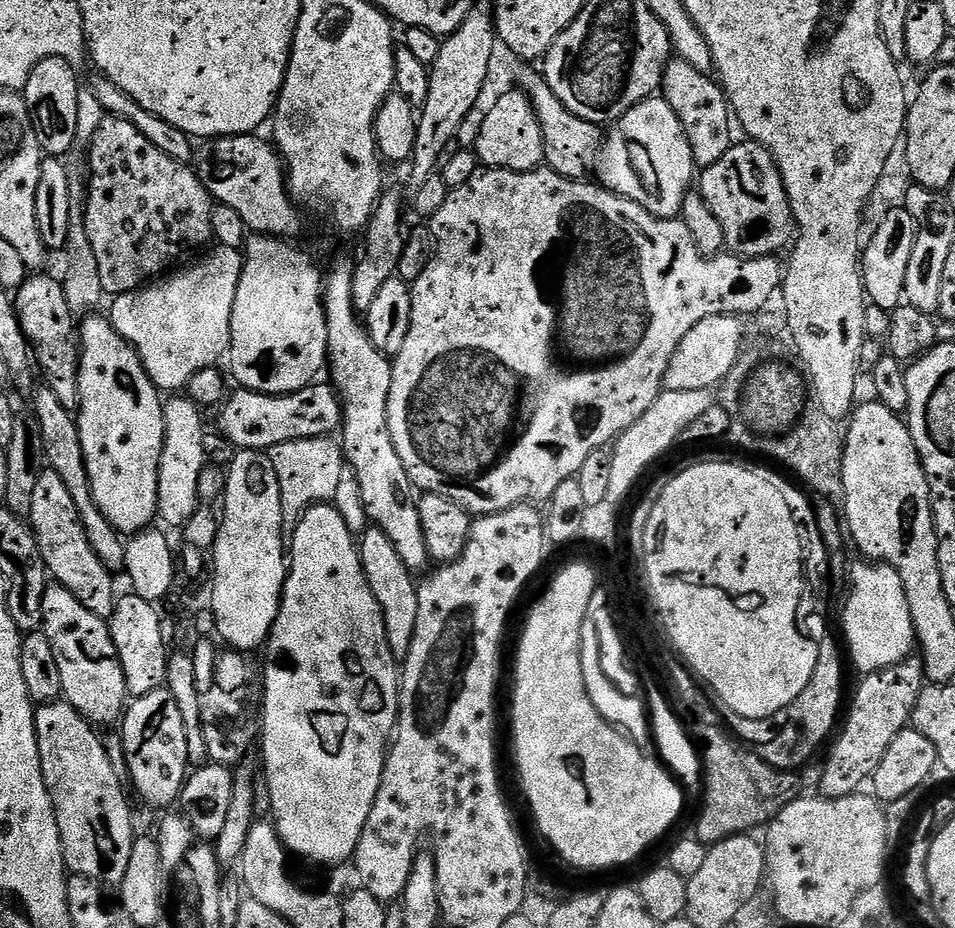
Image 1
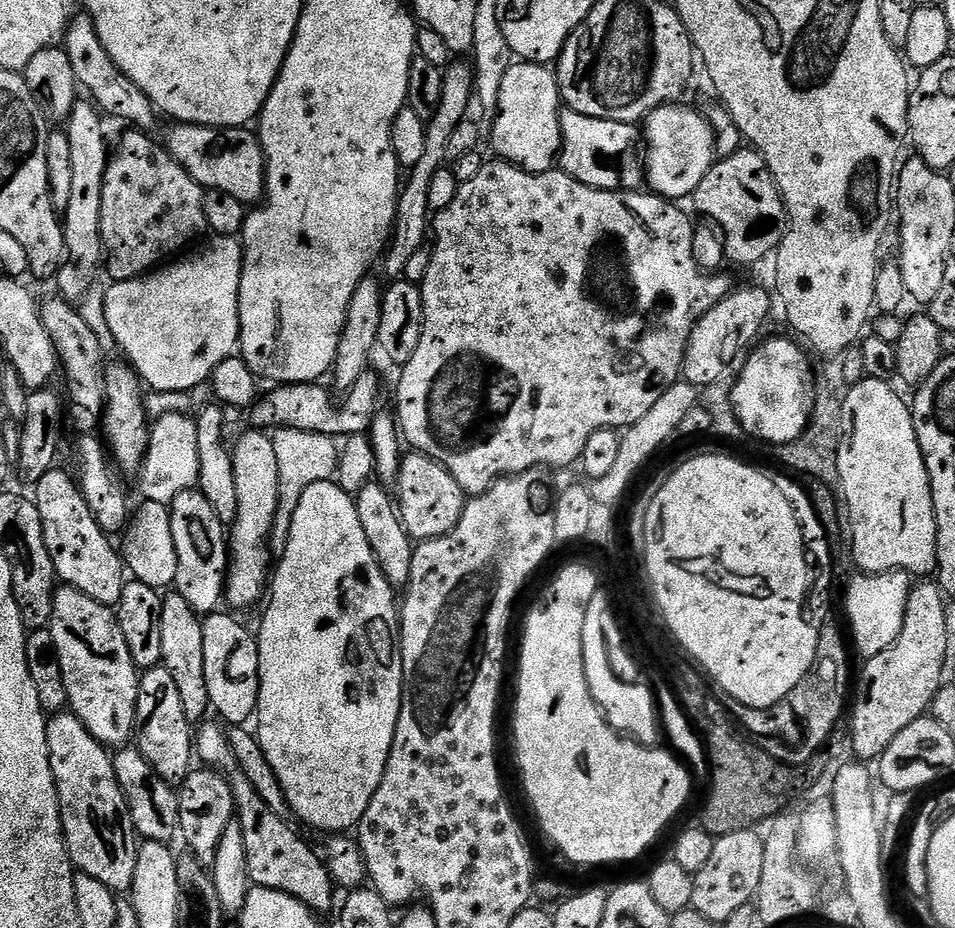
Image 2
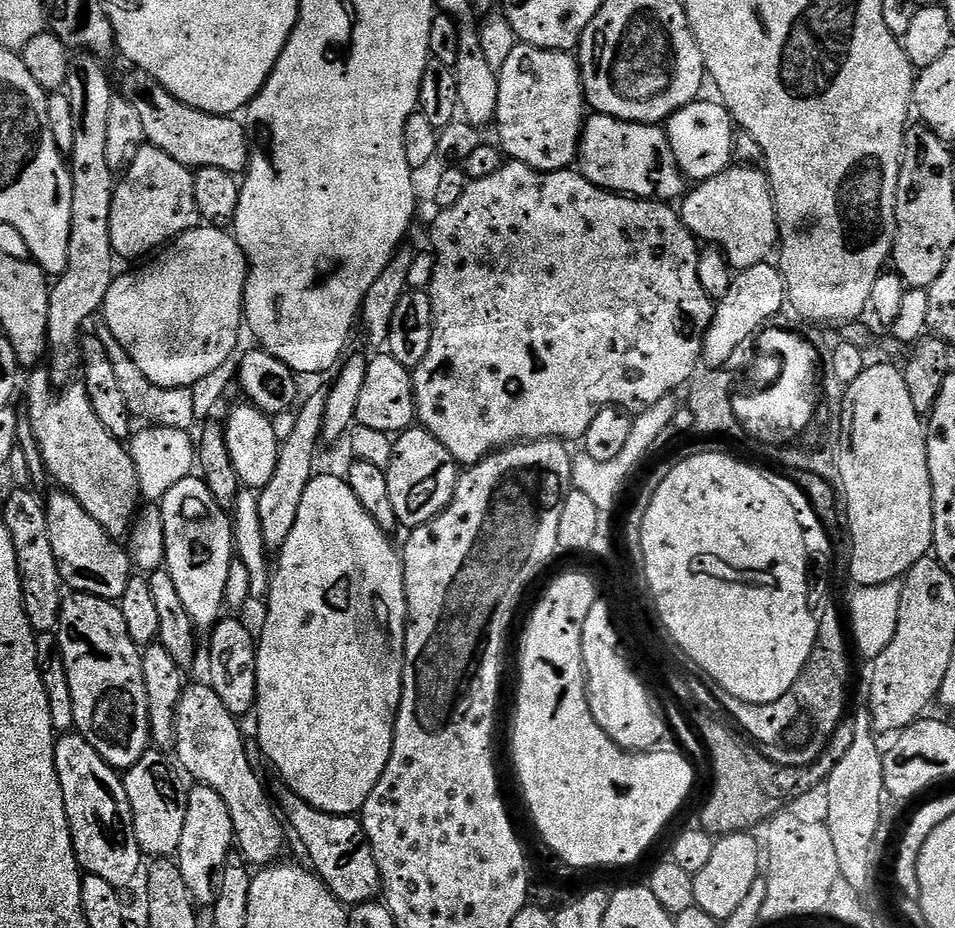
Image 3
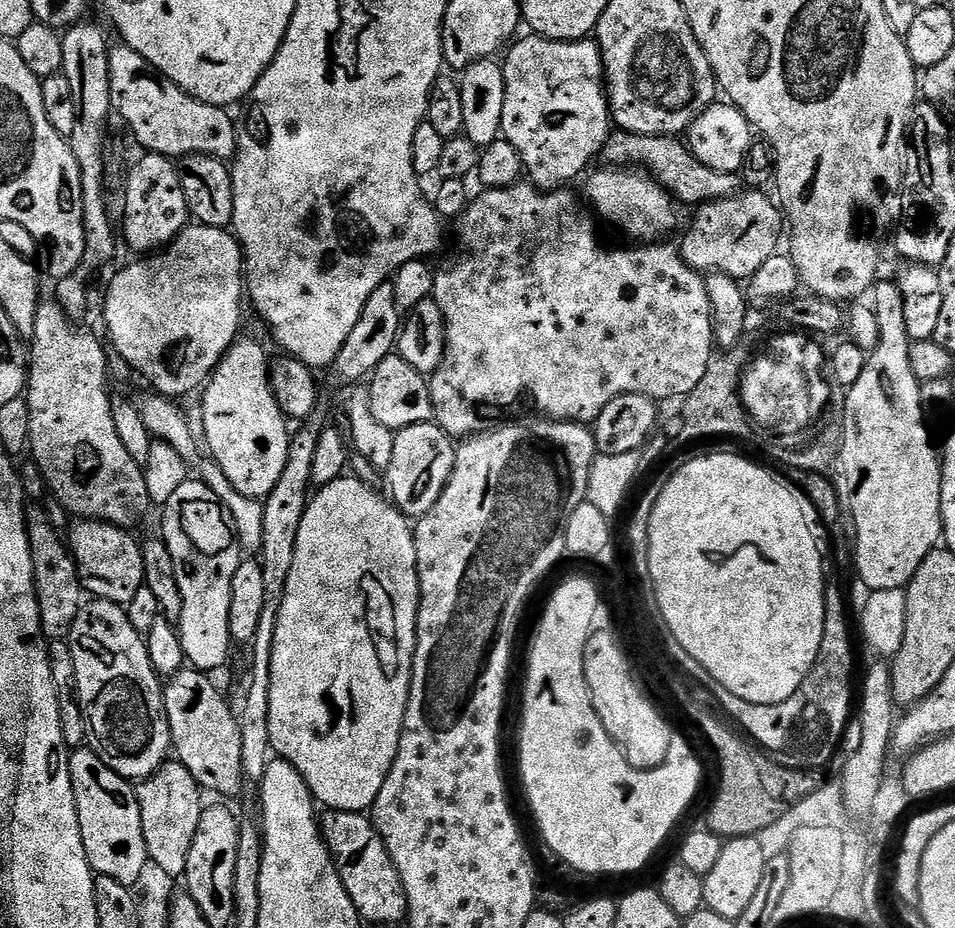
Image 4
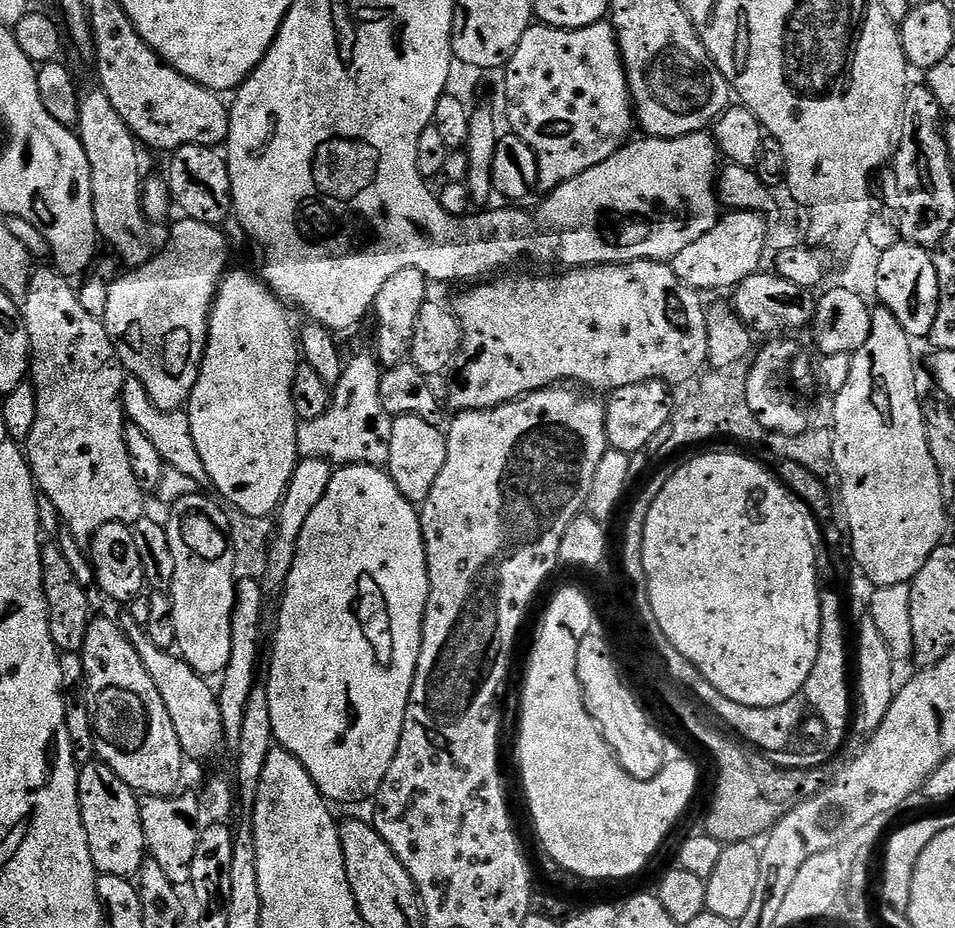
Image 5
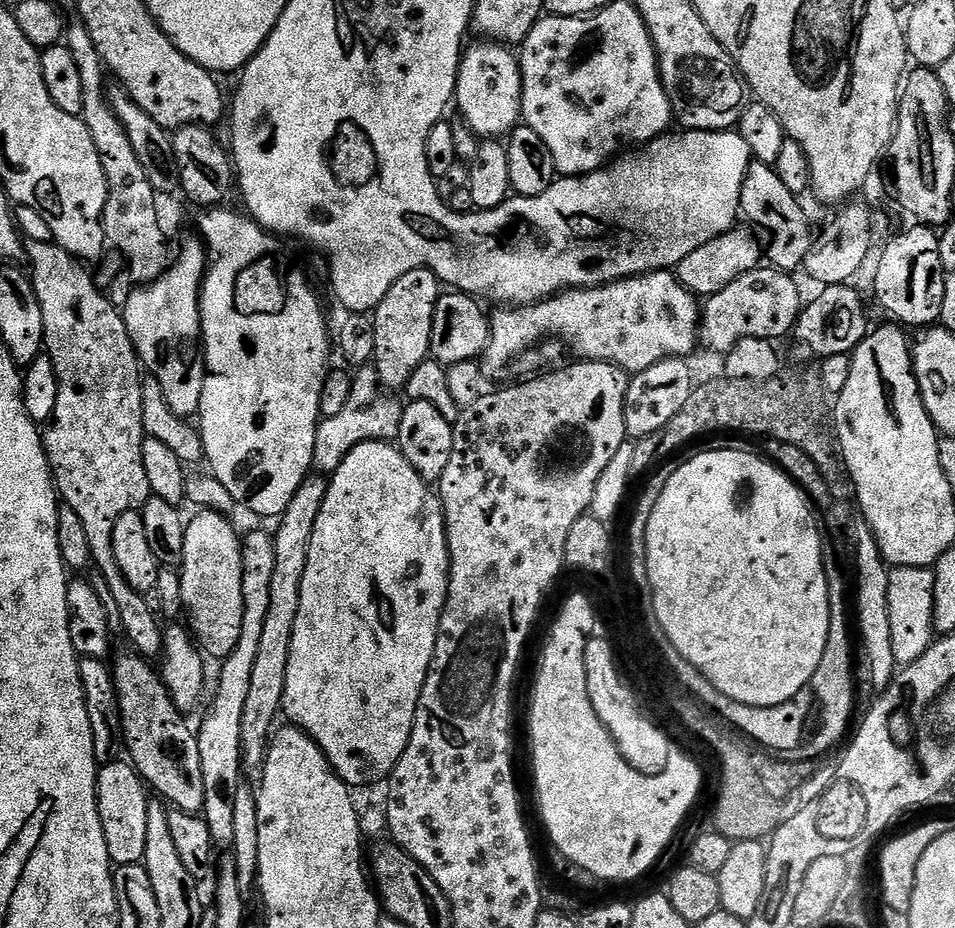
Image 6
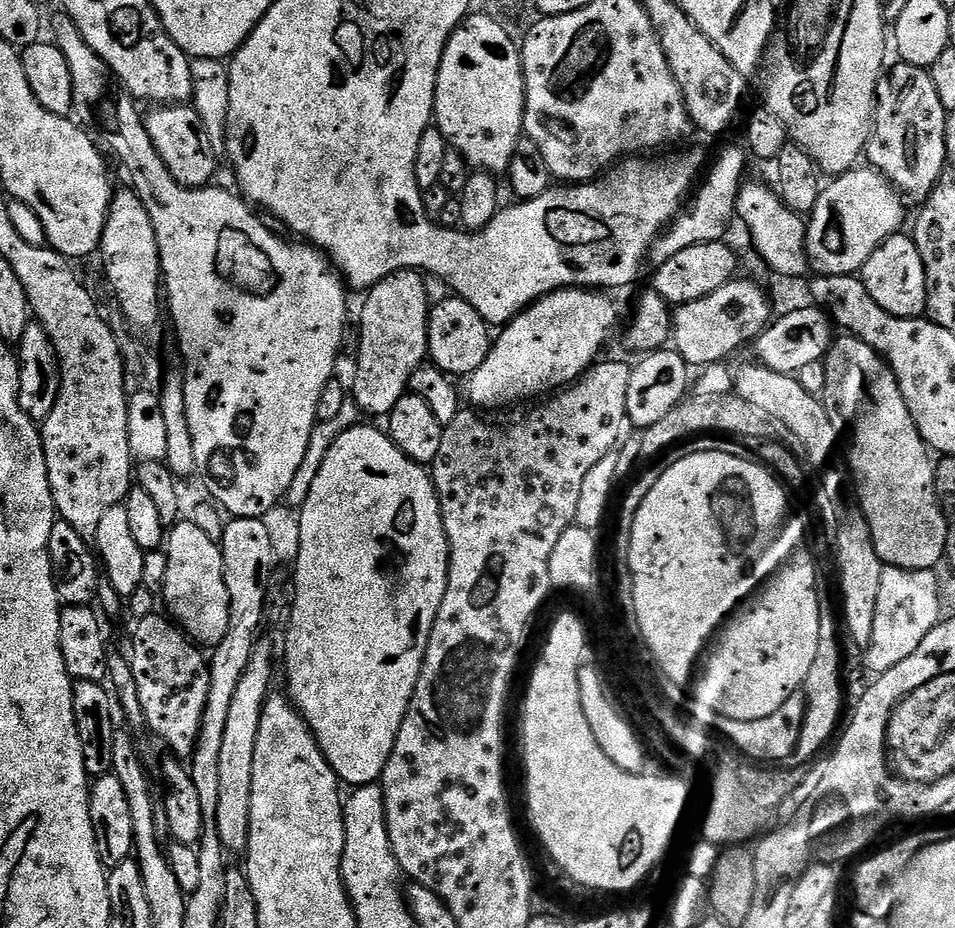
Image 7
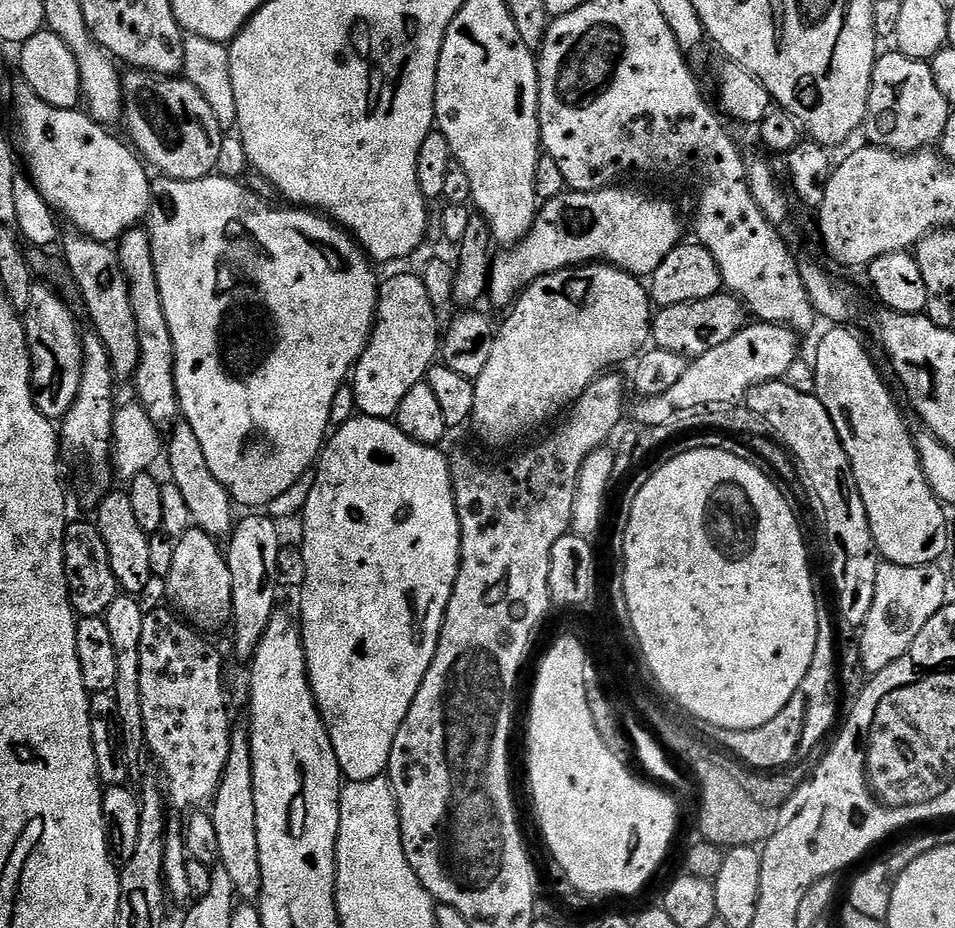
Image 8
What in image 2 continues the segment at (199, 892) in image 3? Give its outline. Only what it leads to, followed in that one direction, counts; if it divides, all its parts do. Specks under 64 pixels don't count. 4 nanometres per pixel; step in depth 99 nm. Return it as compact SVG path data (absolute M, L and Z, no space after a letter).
M207 766L197 768L188 773L178 788L180 801L178 828L182 836L184 832L184 840L188 843L187 851L195 856L201 864L210 866L214 862L218 842L222 842L222 833L230 821L234 819L234 813L237 809L225 773Z

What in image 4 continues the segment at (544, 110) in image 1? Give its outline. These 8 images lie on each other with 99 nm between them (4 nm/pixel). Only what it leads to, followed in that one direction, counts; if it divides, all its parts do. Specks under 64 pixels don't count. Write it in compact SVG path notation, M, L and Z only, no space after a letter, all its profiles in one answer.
M616 130L604 143L602 160L603 158L603 163L608 166L639 166L646 170L647 175L661 184L681 205L708 204L712 200L734 196L742 188L742 180L737 173L719 172L702 166L702 162L698 162L698 158L694 158L689 152L683 139L671 136L643 136Z

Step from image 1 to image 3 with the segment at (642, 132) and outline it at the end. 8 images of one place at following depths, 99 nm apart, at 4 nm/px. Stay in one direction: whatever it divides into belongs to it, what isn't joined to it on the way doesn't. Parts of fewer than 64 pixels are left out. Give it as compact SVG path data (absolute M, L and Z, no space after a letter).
M698 98L693 104L687 104L666 121L670 150L674 150L681 172L692 182L709 180L726 171L733 163L732 147L736 145L734 121L727 108L715 99L704 99Z

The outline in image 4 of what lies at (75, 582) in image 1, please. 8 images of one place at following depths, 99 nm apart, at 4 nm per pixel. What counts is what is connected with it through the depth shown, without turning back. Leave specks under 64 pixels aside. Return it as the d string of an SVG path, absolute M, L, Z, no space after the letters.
M80 518L75 521L72 533L67 533L66 543L76 561L80 587L89 597L109 600L127 606L130 598L144 587L144 555L140 553L141 541L132 537L131 531L105 524L103 520Z

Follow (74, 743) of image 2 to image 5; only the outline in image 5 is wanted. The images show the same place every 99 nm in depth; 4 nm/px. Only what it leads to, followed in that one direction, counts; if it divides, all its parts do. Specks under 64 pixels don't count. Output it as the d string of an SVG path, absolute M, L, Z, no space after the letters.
M88 762L79 769L76 785L80 795L80 813L90 842L90 854L97 873L106 876L139 877L146 859L141 801L111 769L101 762Z

